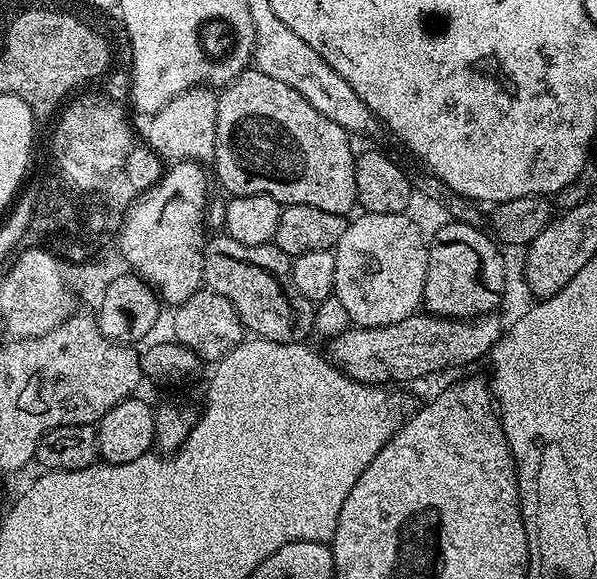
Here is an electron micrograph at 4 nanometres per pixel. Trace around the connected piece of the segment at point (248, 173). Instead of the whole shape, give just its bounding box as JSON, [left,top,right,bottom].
[212,68,357,215]

